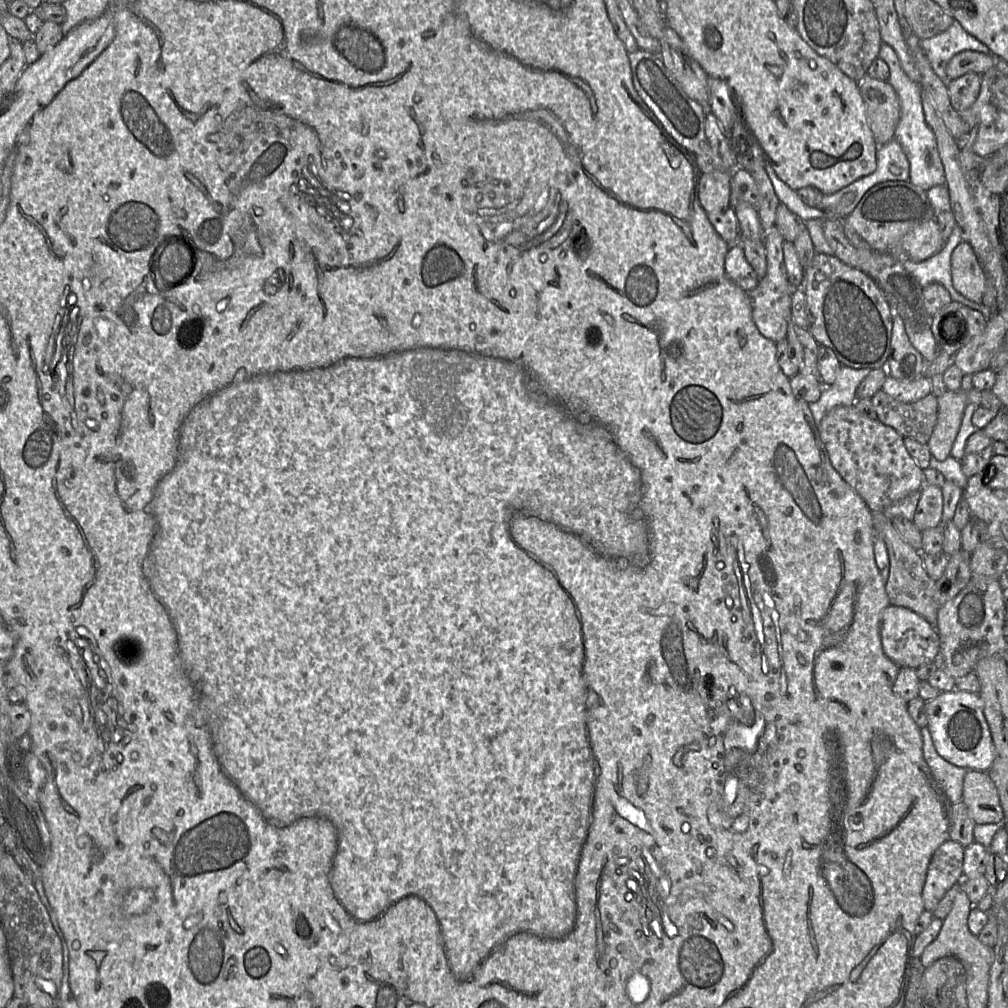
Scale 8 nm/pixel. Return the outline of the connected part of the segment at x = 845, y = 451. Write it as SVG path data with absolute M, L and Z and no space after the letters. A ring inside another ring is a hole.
M854 404L838 406L830 410L820 421L818 431L832 466L846 483L864 499L872 512L883 512L893 503L914 491L921 490L925 485L924 470L917 465L907 451L904 437L878 419L867 417Z

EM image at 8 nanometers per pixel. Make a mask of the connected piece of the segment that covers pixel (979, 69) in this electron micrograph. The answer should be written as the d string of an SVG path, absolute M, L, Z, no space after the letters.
M965 50L955 54L946 66L946 75L948 80L958 78L965 73L975 72L980 75L992 68L997 57L993 54Z

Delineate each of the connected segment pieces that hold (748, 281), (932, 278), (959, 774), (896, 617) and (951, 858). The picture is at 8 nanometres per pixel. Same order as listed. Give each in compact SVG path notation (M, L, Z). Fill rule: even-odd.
M737 242L730 245L725 256L725 273L746 292L752 291L759 282L756 272L745 258L743 248Z
M956 224L947 242L940 252L927 260L915 262L902 259L905 269L910 272L924 289L927 285L938 283L943 285L950 293L952 301L959 302L974 310L982 312L988 317L991 312L983 303L976 303L961 295L954 287L951 274L951 257L953 251L963 242L963 231Z
M927 727L921 728L923 756L932 775L952 804L962 802L962 788L965 774L972 769L956 766L943 759L936 751Z
M889 605L882 613L880 625L884 653L900 668L913 668L929 664L940 652L940 639L934 626L910 609Z
M947 840L933 853L922 890L926 911L935 910L944 894L956 883L962 883L964 851L960 843Z

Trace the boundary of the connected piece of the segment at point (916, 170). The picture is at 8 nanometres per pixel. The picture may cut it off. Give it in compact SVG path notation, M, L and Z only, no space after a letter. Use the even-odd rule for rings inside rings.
M882 42L878 56L889 66L890 75L887 81L895 89L900 102L900 119L895 130L894 138L898 140L909 160L909 181L926 192L932 187L946 185L944 167L939 156L936 137L927 125L923 113L921 99L922 88L906 75L900 65L896 52L889 44Z

